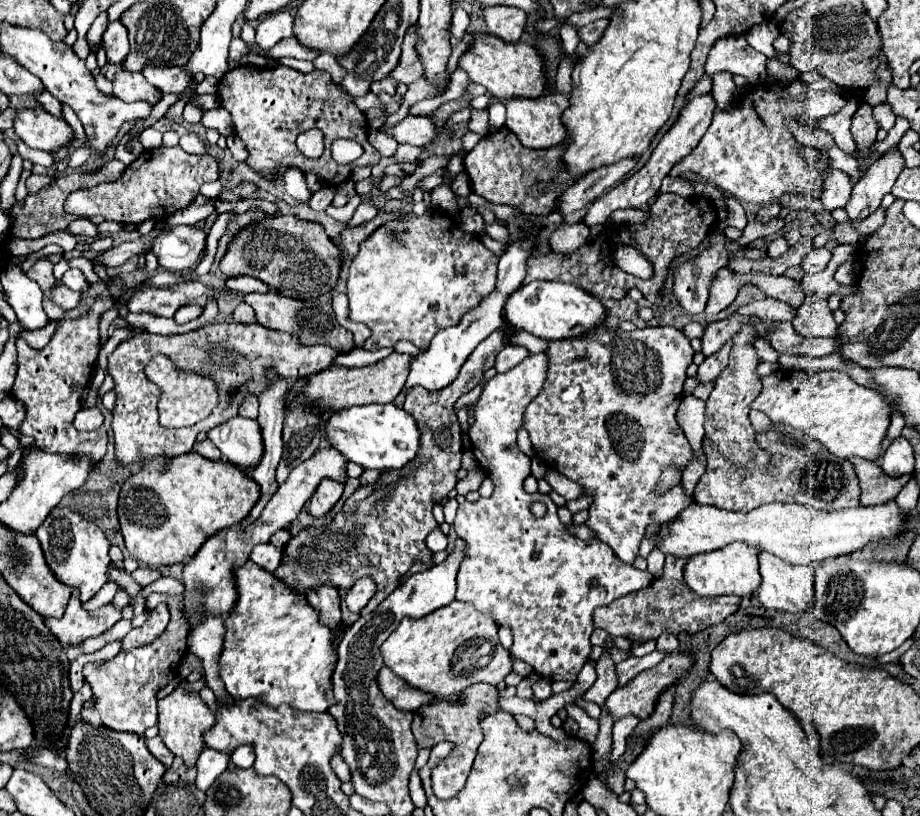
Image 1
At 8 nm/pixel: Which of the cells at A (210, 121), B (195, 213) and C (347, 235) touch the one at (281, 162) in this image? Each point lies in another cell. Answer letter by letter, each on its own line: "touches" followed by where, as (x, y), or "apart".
A: touches (231, 117)
B: apart
C: apart

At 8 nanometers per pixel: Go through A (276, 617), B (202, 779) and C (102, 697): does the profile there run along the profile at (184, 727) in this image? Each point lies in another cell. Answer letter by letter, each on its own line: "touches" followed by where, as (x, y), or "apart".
A: apart
B: touches (198, 757)
C: touches (157, 712)

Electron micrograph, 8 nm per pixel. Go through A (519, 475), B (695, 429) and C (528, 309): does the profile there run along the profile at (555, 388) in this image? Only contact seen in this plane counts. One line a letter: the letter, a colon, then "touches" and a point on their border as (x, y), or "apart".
A: touches (540, 389)
B: touches (681, 427)
C: touches (577, 337)

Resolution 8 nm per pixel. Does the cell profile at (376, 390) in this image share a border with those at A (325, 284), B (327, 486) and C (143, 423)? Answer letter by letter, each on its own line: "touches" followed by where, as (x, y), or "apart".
A: apart
B: apart
C: touches (312, 373)

